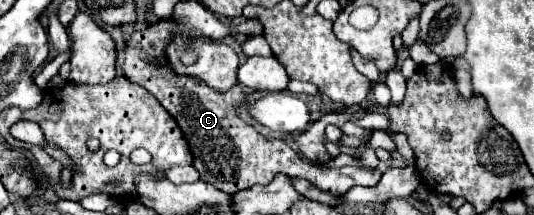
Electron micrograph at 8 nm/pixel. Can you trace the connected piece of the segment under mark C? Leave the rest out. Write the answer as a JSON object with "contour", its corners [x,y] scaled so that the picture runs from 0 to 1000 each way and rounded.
{"contour":[[[303,93],[262,149],[251,149],[236,214],[232,353],[266,409],[273,409],[315,521],[330,549],[341,595],[356,698],[363,716],[363,772],[371,781],[382,847],[404,865],[408,884],[434,902],[476,856],[502,856],[517,809],[558,800],[558,828],[573,828],[607,893],[644,902],[659,865],[704,865],[712,837],[712,791],[685,791],[674,772],[607,781],[588,772],[569,744],[528,651],[494,642],[472,586],[464,586],[446,540],[446,493],[457,484],[457,428],[438,400],[427,428],[401,428],[393,400],[375,381],[375,363],[333,353],[315,316],[307,223],[315,186],[333,149],[333,112],[322,93]]]}

